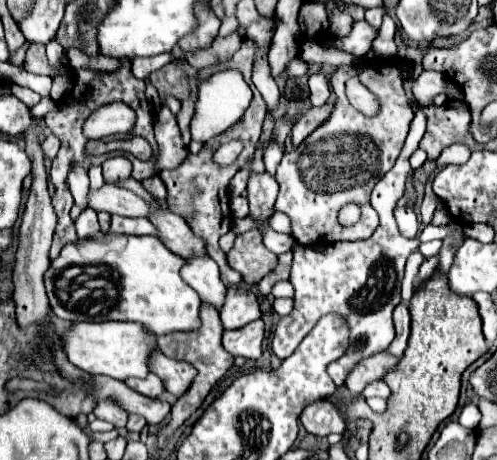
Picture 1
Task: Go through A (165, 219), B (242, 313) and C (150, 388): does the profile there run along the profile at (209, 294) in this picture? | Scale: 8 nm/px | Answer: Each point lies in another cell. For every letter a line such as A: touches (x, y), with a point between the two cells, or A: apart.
A: touches (196, 256)
B: touches (224, 299)
C: apart

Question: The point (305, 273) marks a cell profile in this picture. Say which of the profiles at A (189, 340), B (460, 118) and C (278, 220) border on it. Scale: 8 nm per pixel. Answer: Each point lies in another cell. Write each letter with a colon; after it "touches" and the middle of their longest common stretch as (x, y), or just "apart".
A: apart
B: touches (425, 125)
C: apart

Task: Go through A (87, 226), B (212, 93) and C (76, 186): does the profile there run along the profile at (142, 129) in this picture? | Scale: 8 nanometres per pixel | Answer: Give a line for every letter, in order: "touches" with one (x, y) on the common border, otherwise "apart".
A: touches (75, 230)
B: apart
C: touches (68, 181)

